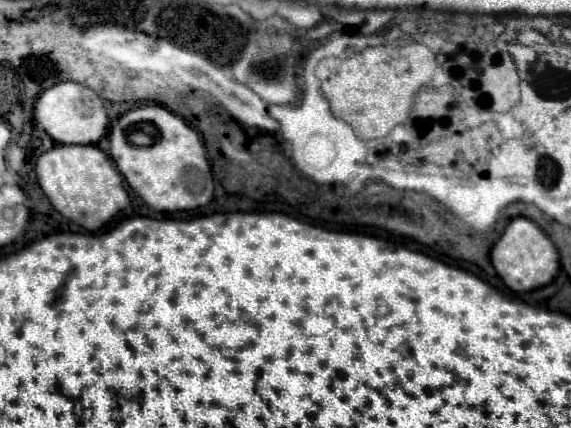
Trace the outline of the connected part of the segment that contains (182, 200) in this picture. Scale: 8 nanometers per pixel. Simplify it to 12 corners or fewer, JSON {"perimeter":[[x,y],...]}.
{"perimeter":[[160,105],[110,125],[110,157],[154,211],[206,205],[206,147]]}

